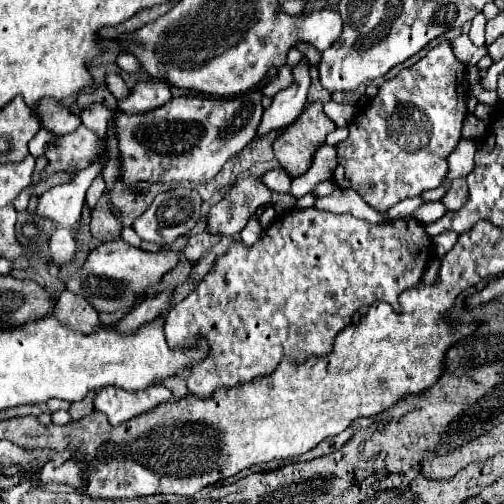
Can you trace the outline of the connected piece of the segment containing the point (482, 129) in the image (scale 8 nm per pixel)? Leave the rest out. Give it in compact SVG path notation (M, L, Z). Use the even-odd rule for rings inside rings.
M469 114L465 117L463 122L461 138L469 139L481 137L488 131L488 128L488 123Z

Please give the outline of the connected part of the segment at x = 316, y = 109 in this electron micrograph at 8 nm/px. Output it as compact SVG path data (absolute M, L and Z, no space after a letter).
M313 102L291 126L287 126L275 140L275 158L291 178L305 174L311 168L315 150L325 144L329 132L337 126L323 112L321 102Z

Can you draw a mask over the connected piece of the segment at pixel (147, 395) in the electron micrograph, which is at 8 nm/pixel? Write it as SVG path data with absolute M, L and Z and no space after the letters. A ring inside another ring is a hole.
M163 384L149 386L145 390L121 390L115 386L107 386L97 390L95 394L95 408L109 416L111 424L121 424L139 416L155 406L171 400L171 390Z

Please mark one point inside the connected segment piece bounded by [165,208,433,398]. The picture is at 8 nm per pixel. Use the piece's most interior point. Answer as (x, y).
(292, 293)

